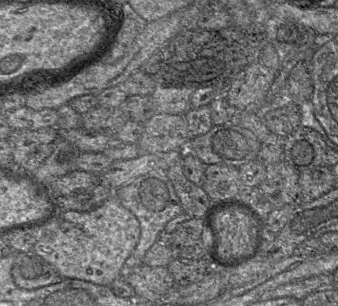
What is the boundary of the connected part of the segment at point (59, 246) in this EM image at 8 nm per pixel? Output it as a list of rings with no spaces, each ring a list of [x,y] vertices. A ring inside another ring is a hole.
[[[115,195],[90,211],[62,211],[55,213],[38,228],[38,239],[32,251],[52,265],[62,278],[74,278],[97,285],[110,286],[125,271],[125,262],[140,238],[140,223]]]

